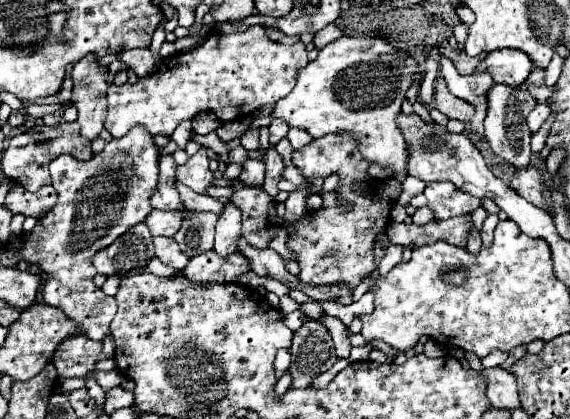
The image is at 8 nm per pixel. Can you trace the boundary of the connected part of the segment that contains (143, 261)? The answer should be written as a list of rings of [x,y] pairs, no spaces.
[[[138,224],[122,234],[122,238],[106,246],[106,250],[98,250],[98,254],[92,258],[92,264],[100,274],[124,278],[142,272],[152,256],[152,234],[146,230],[146,224]]]

